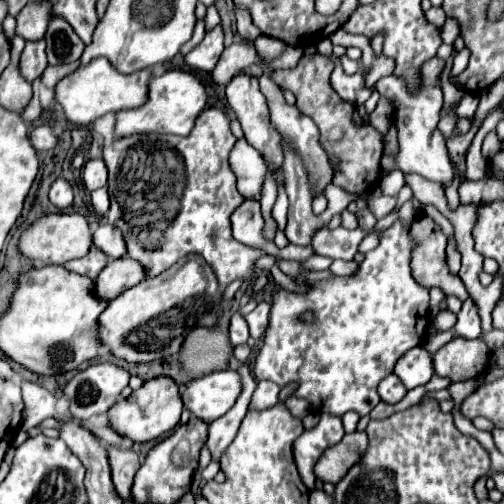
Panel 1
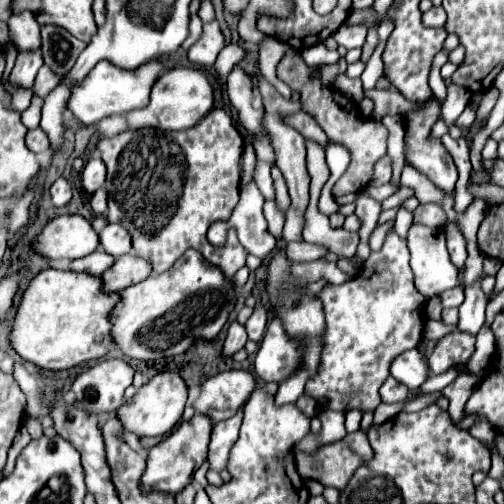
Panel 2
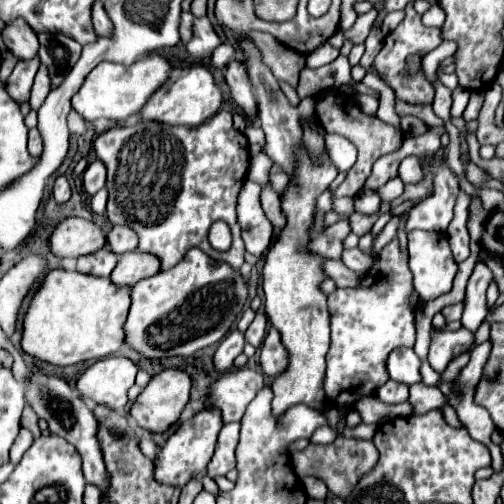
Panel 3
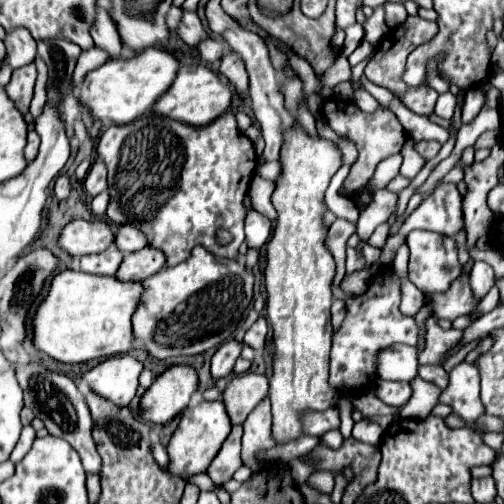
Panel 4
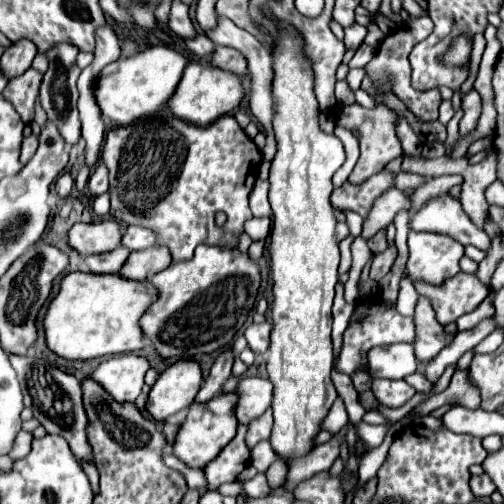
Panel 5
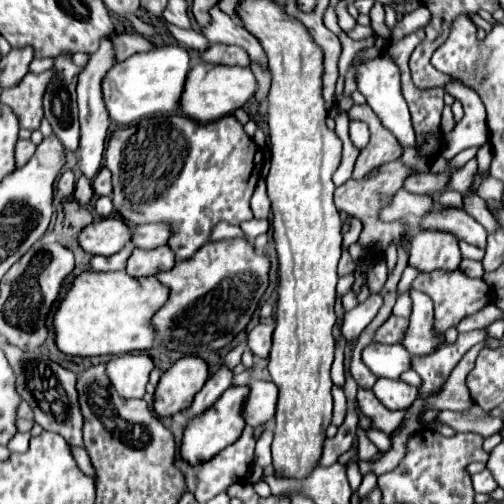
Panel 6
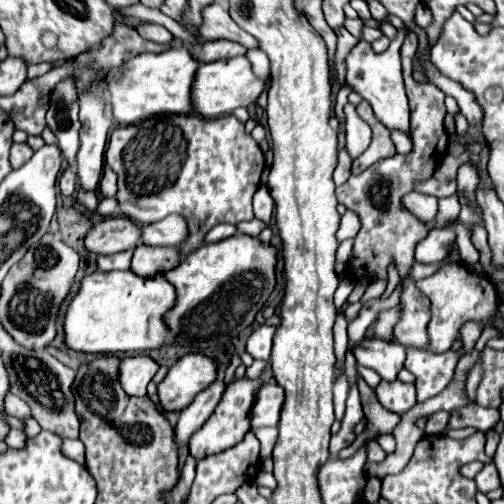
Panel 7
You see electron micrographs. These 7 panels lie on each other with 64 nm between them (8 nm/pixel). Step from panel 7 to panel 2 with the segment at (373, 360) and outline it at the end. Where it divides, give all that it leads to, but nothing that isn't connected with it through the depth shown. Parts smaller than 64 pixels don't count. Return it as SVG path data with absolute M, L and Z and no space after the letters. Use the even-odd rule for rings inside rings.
M408 350L408 352L402 352L398 354L392 364L390 364L390 374L406 384L410 390L422 386L422 382L428 378L428 364L426 364L426 358L416 350Z

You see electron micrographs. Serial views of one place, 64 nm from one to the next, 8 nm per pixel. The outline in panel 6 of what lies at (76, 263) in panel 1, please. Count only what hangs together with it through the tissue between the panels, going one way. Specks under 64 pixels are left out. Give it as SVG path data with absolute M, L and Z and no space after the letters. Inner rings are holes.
M128 244L126 248L122 248L120 252L112 254L112 256L92 256L90 260L90 268L96 272L114 272L114 270L124 270L126 262L130 258L134 250L134 244Z

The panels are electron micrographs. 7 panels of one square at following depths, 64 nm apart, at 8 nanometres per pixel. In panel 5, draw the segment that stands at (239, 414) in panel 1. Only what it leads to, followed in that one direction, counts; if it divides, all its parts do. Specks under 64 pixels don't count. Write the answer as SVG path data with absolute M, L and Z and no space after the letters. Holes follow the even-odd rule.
M240 426L234 440L212 462L206 464L204 476L206 476L208 488L198 490L200 496L218 490L224 482L236 482L236 478L248 466L250 448L246 444L246 432L248 432L248 426Z

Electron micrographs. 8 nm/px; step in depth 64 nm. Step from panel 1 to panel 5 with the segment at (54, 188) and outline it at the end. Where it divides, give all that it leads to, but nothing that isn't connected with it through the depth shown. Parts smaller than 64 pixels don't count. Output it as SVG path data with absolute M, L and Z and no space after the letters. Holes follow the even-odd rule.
M66 172L66 174L62 174L62 176L58 178L58 182L56 182L56 192L58 192L60 196L68 196L68 194L72 192L72 186L74 186L74 178Z

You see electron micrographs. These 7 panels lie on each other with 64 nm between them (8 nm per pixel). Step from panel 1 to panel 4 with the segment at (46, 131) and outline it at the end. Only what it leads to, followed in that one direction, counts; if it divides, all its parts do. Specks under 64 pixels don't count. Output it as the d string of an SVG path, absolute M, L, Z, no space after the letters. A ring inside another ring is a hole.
M32 130L32 132L28 132L28 142L26 142L26 148L24 148L24 158L26 158L28 162L32 162L32 160L36 158L38 144L40 144L40 138L38 138L38 134L36 134L34 130Z

